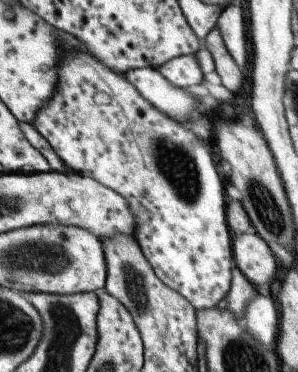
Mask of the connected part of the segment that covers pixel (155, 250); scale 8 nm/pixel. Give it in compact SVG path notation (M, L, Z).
M62 48L60 59L62 61L58 63L58 84L55 96L50 100L48 106L38 112L38 117L32 122L32 126L48 141L63 163L73 173L97 179L100 183L106 184L106 187L123 195L132 204L133 214L137 217L135 238L141 244L141 248L153 265L154 271L164 283L186 296L186 299L189 299L197 310L216 308L216 305L226 297L226 291L228 291L232 257L230 257L230 239L228 239L228 229L226 229L227 203L226 195L224 195L224 183L222 183L220 173L214 165L215 157L212 157L212 153L210 153L211 141L202 141L194 131L190 130L190 127L186 127L177 119L171 118L165 111L160 111L149 99L142 95L141 91L138 91L133 83L130 83L130 80L104 65L90 53L78 52L77 50L66 52L65 48Z

